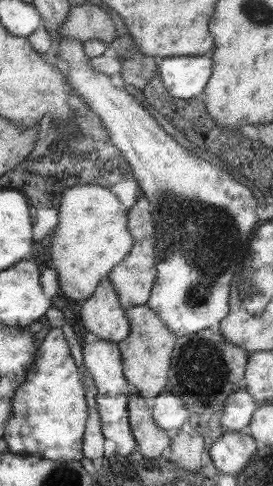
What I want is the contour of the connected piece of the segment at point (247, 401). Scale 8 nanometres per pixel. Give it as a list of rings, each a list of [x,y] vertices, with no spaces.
[[[243,388],[226,397],[219,419],[222,430],[243,431],[250,423],[256,401]]]

